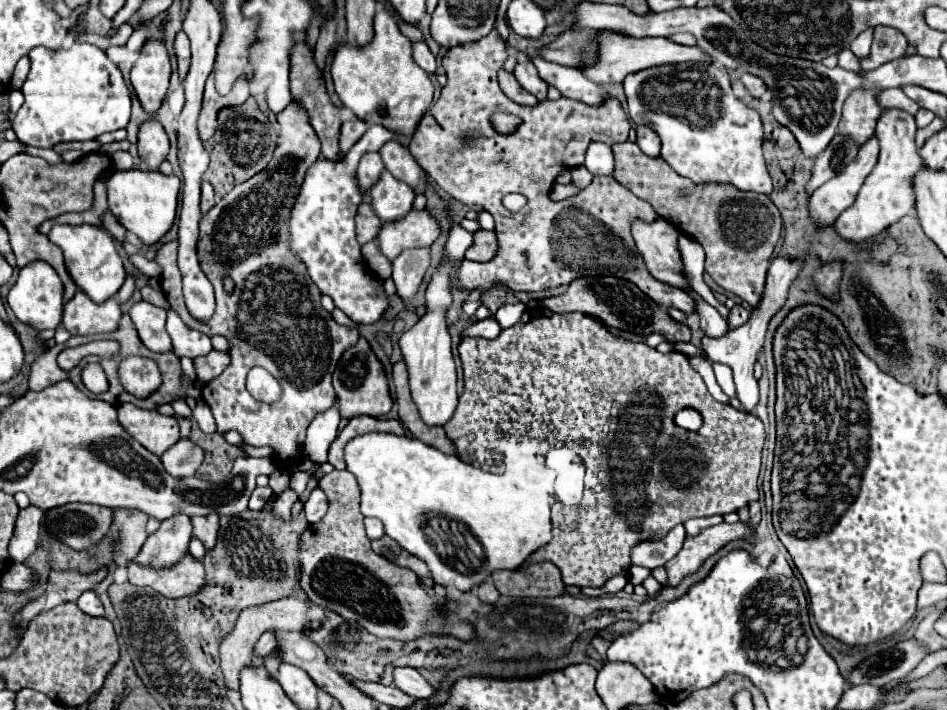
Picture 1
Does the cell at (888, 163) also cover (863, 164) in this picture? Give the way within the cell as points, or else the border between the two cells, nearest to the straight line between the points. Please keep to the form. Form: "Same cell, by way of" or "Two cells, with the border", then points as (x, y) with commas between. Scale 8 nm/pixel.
Two cells, with the border (834, 223), (842, 211), (845, 211), (854, 204), (866, 177), (872, 173), (872, 169), (878, 163), (880, 144), (875, 134)

